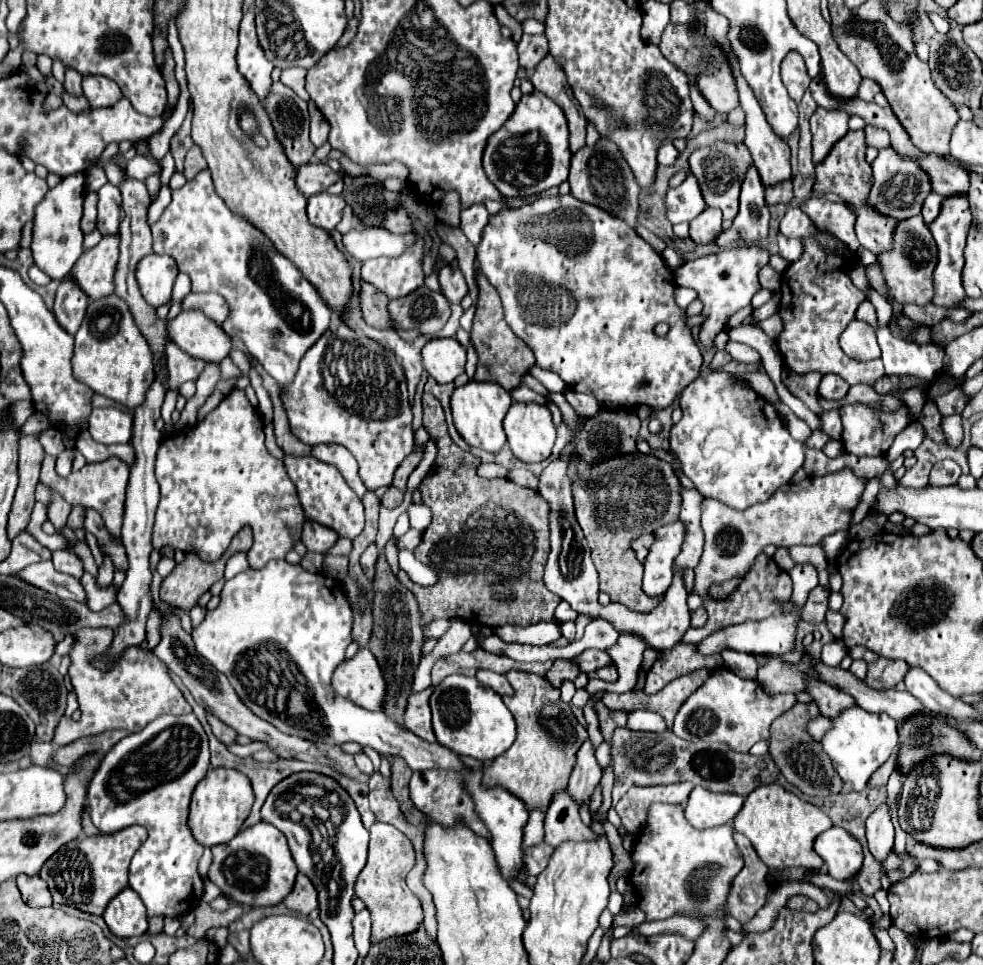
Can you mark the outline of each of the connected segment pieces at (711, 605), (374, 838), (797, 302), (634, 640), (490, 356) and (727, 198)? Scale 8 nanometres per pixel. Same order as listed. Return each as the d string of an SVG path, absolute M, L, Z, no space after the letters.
M758 554L754 566L750 568L750 572L742 578L740 586L726 600L710 600L710 598L702 600L702 604L704 604L704 608L706 608L708 613L708 622L706 622L706 626L688 628L684 638L682 638L682 642L698 644L706 636L710 636L710 632L718 632L718 630L722 630L722 628L726 628L730 624L768 618L774 612L780 612L782 604L788 602L790 594L792 594L792 580L790 580L790 576L782 568L778 568L778 564L772 558L768 558L766 554Z
M374 822L369 834L366 868L360 872L354 891L356 897L366 902L366 908L378 916L378 926L372 926L372 942L416 932L422 924L422 908L420 900L408 890L404 882L406 874L416 862L414 846L400 830L384 822Z
M804 240L802 258L792 262L788 270L782 274L780 316L784 322L784 330L778 336L776 344L786 368L792 368L798 374L806 374L812 370L822 374L832 372L842 376L850 386L874 386L884 376L882 360L858 362L848 358L838 346L838 336L846 328L846 324L854 320L856 308L862 302L862 298L866 296L848 278L844 260L840 260L840 256L824 254L816 242Z
M620 634L618 642L606 650L610 658L614 658L614 664L618 668L620 678L614 683L601 681L601 679L591 678L585 687L590 696L594 696L600 690L624 693L632 690L634 684L638 682L638 670L642 664L642 652L646 650L646 642L634 634Z
M478 272L478 286L480 286L480 296L478 296L478 304L476 304L474 324L470 330L472 346L478 352L478 366L476 366L474 380L498 382L504 390L512 392L514 388L518 388L522 384L522 378L534 366L534 354L530 352L530 348L526 348L526 344L522 340L518 340L518 336L514 336L510 326L506 324L500 296L498 296L496 288L492 284L488 284L488 280L482 276L482 272Z
M716 142L708 148L700 148L690 156L690 168L692 174L698 178L702 196L708 206L720 208L724 214L724 220L732 220L738 214L738 194L740 194L740 184L744 178L746 168L752 164L750 152L746 150L744 144L726 144L726 142Z

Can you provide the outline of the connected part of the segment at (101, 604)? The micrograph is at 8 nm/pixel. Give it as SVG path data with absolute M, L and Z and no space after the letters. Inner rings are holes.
M84 572L82 578L84 578L84 590L86 590L86 594L88 594L88 602L86 602L86 604L88 604L90 610L98 612L98 610L114 604L114 600L116 600L116 586L114 586L114 584L110 584L108 588L106 588L106 586L102 588L102 586L98 584L96 576L92 576L92 574L88 574L88 572Z

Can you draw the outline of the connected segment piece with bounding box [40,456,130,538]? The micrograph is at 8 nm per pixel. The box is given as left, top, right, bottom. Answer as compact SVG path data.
M46 456L44 464L42 464L42 474L40 474L40 482L46 484L48 488L54 488L62 494L62 498L68 504L82 504L86 508L94 508L100 512L100 516L104 518L108 530L112 536L120 536L120 526L122 526L122 514L124 514L124 492L126 492L126 484L128 484L128 464L122 462L120 458L108 458L104 462L96 462L96 464L86 464L82 470L72 472L66 478L56 476L54 472L54 462L56 458Z

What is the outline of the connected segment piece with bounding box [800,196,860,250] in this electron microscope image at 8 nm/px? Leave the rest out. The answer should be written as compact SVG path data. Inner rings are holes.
M812 196L800 208L810 216L810 220L820 230L834 234L848 248L856 250L860 246L858 240L854 240L854 220L856 220L856 216L854 216L854 210L852 210L850 204L830 202L830 200Z

